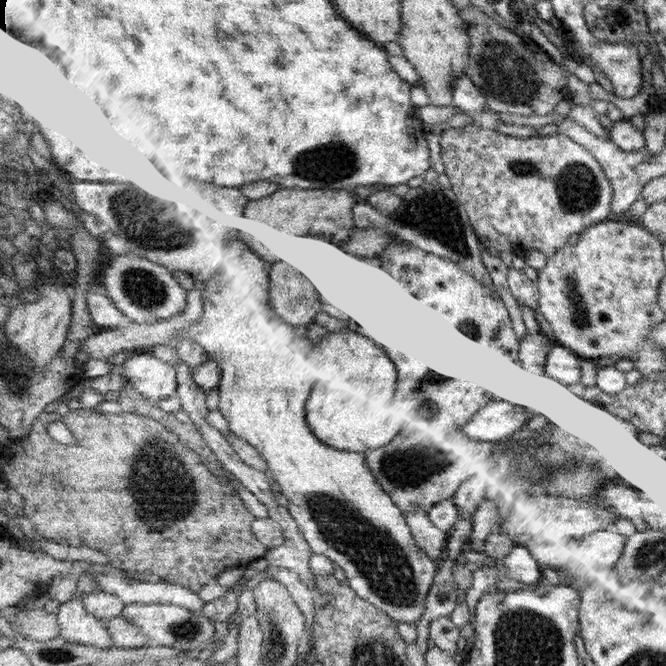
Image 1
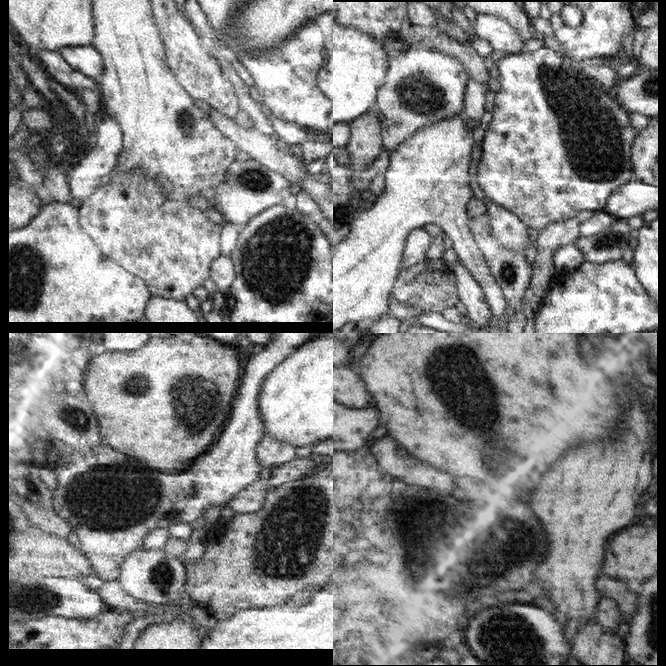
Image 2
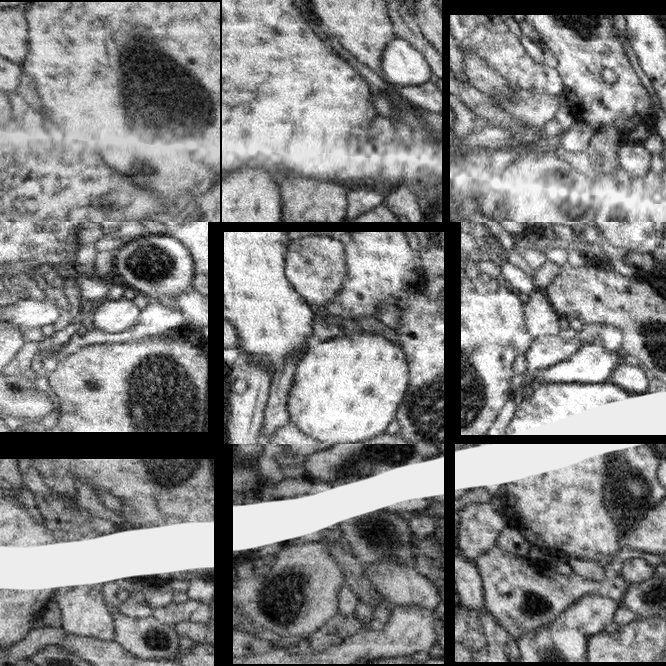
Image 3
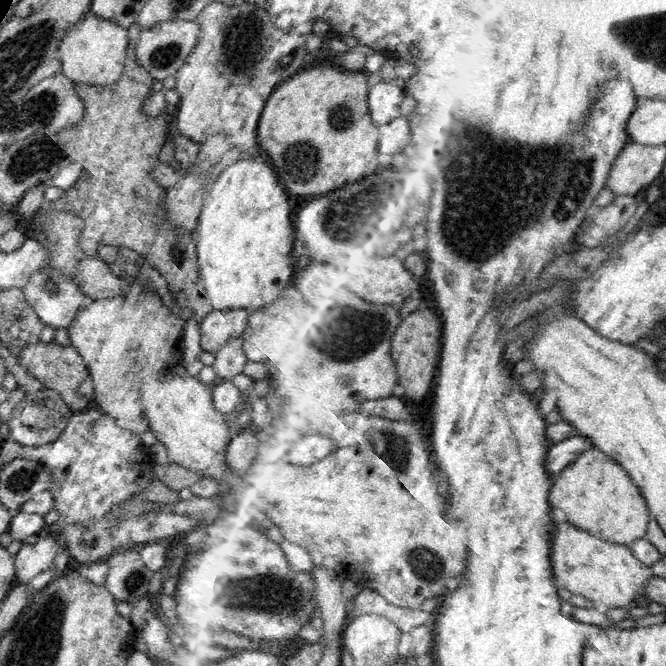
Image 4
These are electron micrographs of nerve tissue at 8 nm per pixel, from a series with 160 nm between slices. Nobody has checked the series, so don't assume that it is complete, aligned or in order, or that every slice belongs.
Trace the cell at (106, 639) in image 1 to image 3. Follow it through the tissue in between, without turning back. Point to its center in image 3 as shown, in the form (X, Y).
(86, 614)

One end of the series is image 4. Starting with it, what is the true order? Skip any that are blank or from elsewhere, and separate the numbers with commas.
4, 2, 3, 1

